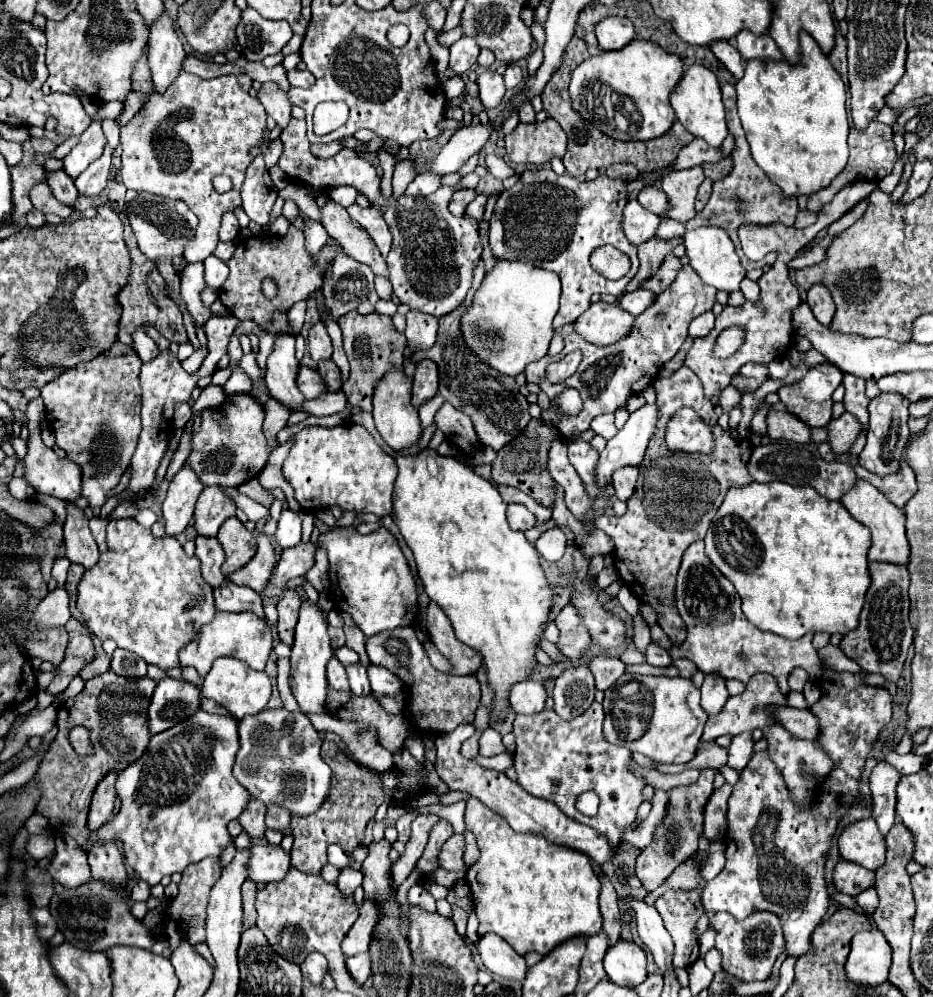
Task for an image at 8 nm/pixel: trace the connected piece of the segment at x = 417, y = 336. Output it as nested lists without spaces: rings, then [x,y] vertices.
[[[410,311],[406,315],[406,339],[408,339],[408,347],[412,351],[422,351],[422,349],[430,349],[432,343],[436,341],[436,331],[438,331],[438,319],[432,315],[424,315],[424,313],[416,313]]]

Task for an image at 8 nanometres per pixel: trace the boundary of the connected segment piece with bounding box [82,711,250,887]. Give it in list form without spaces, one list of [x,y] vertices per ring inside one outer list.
[[[198,711],[190,719],[174,725],[172,729],[154,735],[146,753],[118,775],[116,791],[122,801],[122,809],[114,819],[106,821],[98,831],[90,833],[88,843],[82,847],[84,853],[88,853],[94,845],[100,843],[122,841],[128,865],[150,887],[158,885],[160,879],[166,875],[182,873],[188,865],[198,863],[204,857],[218,857],[232,841],[226,829],[228,821],[238,819],[250,799],[250,793],[240,787],[232,775],[238,747],[238,721],[206,711]]]

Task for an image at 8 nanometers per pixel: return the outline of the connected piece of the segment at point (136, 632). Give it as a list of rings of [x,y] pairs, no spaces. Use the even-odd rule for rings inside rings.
[[[112,519],[108,523],[108,531],[106,531],[106,541],[108,541],[108,553],[102,553],[100,555],[100,561],[96,567],[88,569],[78,585],[78,611],[84,615],[86,619],[86,625],[88,629],[102,641],[106,639],[112,639],[116,641],[116,645],[120,649],[126,649],[126,651],[132,651],[136,653],[138,657],[142,657],[146,663],[152,663],[152,665],[158,665],[160,669],[170,669],[170,667],[180,667],[180,661],[178,661],[178,651],[182,647],[186,647],[202,629],[202,625],[208,625],[212,619],[214,619],[214,613],[216,613],[216,607],[214,607],[214,595],[212,595],[212,587],[202,579],[202,573],[200,573],[200,561],[196,557],[188,557],[182,549],[182,545],[174,539],[174,537],[154,537],[150,533],[150,529],[142,527],[140,523],[136,523],[134,519]]]

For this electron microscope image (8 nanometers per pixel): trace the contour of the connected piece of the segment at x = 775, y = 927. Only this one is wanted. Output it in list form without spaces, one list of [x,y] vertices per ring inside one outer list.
[[[756,911],[744,921],[736,921],[728,913],[716,913],[710,925],[718,931],[716,949],[722,953],[722,969],[738,981],[766,981],[776,957],[784,953],[784,935],[780,919],[768,911]]]

